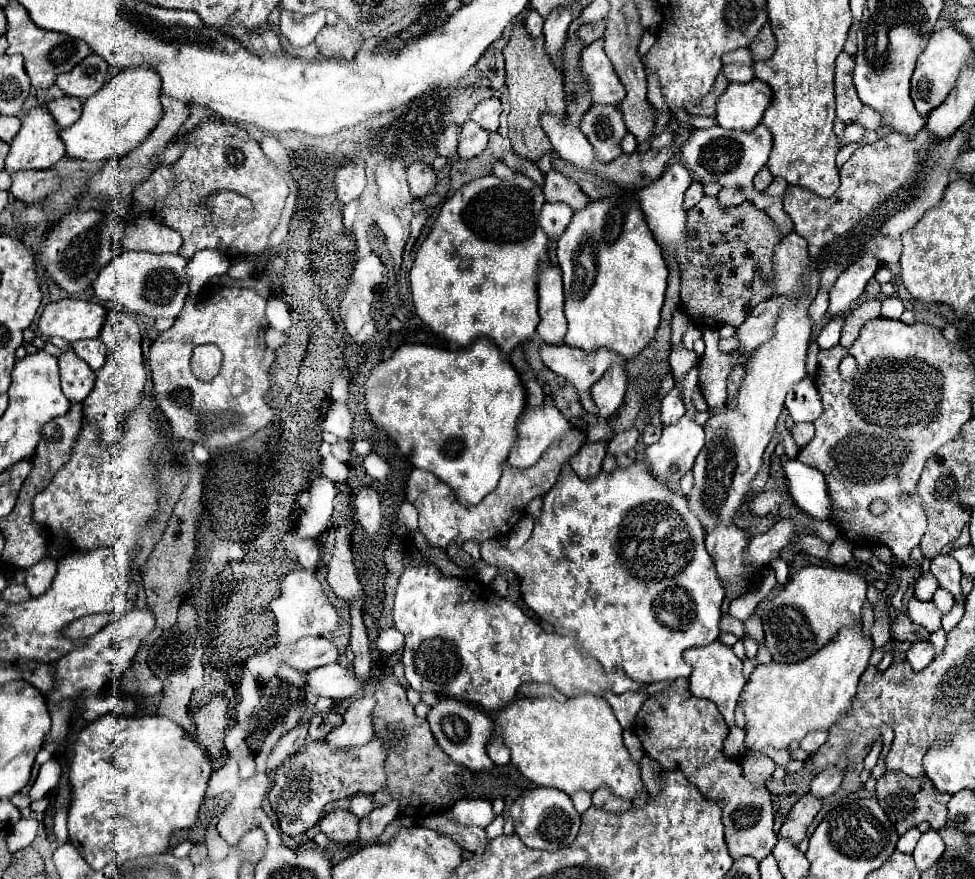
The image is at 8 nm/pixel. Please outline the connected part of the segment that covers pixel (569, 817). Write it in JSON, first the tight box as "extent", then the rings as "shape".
{"extent":[511,787,581,851],"shape":[[[535,787],[531,789],[531,793],[523,793],[523,797],[519,797],[511,805],[511,819],[519,839],[527,847],[543,851],[559,851],[563,847],[569,847],[577,837],[581,823],[579,813],[575,811],[569,795],[551,787]]]}

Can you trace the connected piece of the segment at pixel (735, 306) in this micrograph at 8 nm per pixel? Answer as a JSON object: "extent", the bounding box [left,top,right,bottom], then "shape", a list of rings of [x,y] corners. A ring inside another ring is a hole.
{"extent":[681,197,783,329],"shape":[[[703,197],[695,209],[687,211],[687,255],[681,273],[681,305],[685,313],[697,327],[717,329],[721,325],[739,327],[749,317],[753,307],[765,301],[771,293],[773,269],[771,257],[775,245],[781,241],[783,231],[769,219],[765,211],[759,211],[751,201],[745,201],[739,207],[721,207],[717,197]]]}

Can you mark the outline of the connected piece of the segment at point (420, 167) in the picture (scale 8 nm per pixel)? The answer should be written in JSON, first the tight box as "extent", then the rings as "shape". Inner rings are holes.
{"extent":[407,161,437,199],"shape":[[[417,161],[413,163],[409,169],[407,169],[407,181],[409,181],[409,189],[411,189],[411,195],[415,199],[421,199],[425,195],[431,193],[431,189],[435,187],[437,183],[437,177],[435,177],[435,171],[433,167]]]}

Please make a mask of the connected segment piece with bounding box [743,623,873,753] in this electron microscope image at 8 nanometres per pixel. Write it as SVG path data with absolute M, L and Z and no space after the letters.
M857 623L839 629L831 643L805 661L791 665L771 661L759 665L743 689L747 717L745 745L753 753L761 753L765 747L787 749L793 739L801 741L809 731L829 729L851 705L859 677L867 669L871 653L873 641L863 635L863 625Z

